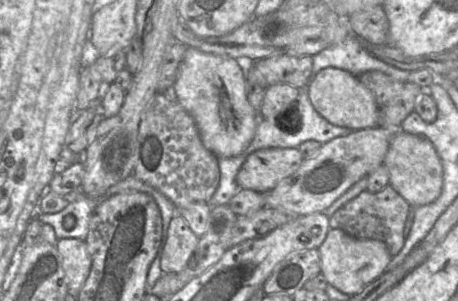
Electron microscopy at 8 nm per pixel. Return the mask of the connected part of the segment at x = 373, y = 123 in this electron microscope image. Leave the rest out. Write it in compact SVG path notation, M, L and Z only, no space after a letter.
M326 67L315 75L307 89L315 110L330 123L352 130L379 126L379 110L374 94L350 72Z

